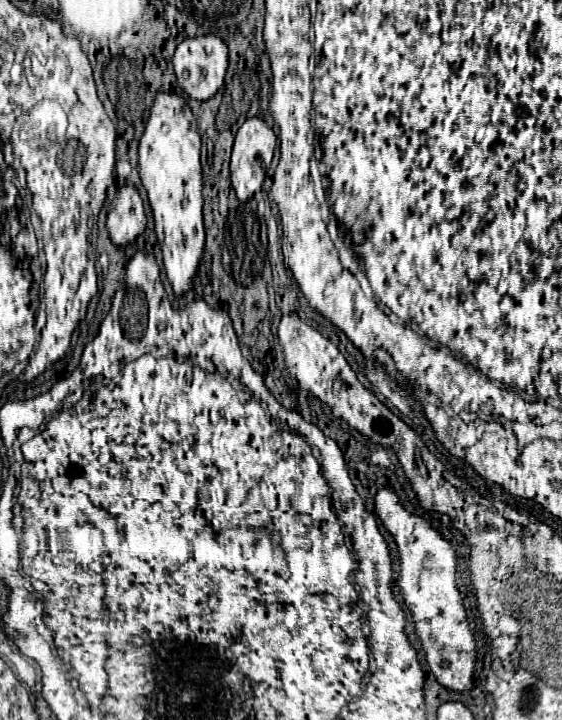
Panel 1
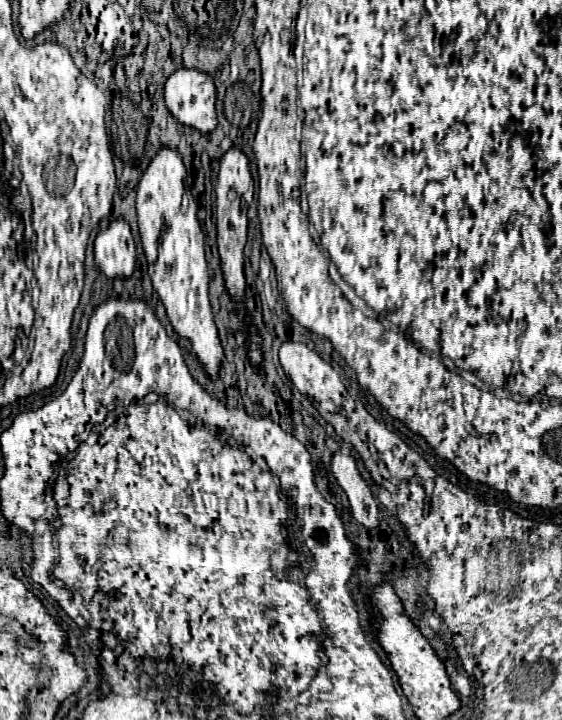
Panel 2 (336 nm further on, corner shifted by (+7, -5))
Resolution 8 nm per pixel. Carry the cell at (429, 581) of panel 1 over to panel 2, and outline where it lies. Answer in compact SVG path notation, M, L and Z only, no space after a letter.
M340 450L334 452L332 474L348 494L354 518L368 529L376 528L380 523L378 501L372 496L368 484L358 474L354 458L342 454Z

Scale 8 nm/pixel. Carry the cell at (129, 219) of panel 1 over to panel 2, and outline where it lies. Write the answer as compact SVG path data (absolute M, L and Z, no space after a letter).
M114 220L108 230L100 232L94 242L96 266L106 278L130 278L136 266L136 248L130 226Z

